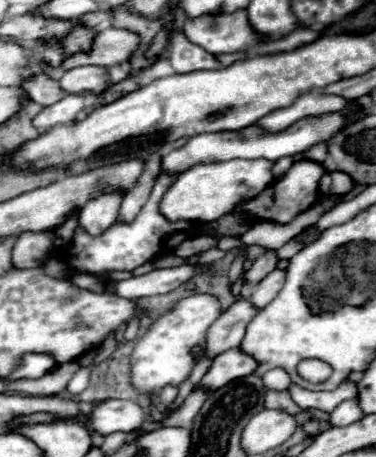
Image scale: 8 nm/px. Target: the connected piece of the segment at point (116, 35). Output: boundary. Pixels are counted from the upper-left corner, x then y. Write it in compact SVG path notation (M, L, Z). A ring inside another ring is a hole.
M108 27L104 31L98 31L94 35L92 47L88 51L78 51L72 55L66 55L66 59L58 65L58 67L50 67L46 63L42 63L40 67L52 77L52 79L60 79L64 71L76 67L76 65L120 65L124 61L130 59L132 51L138 45L138 35L124 31L124 29L114 29Z

